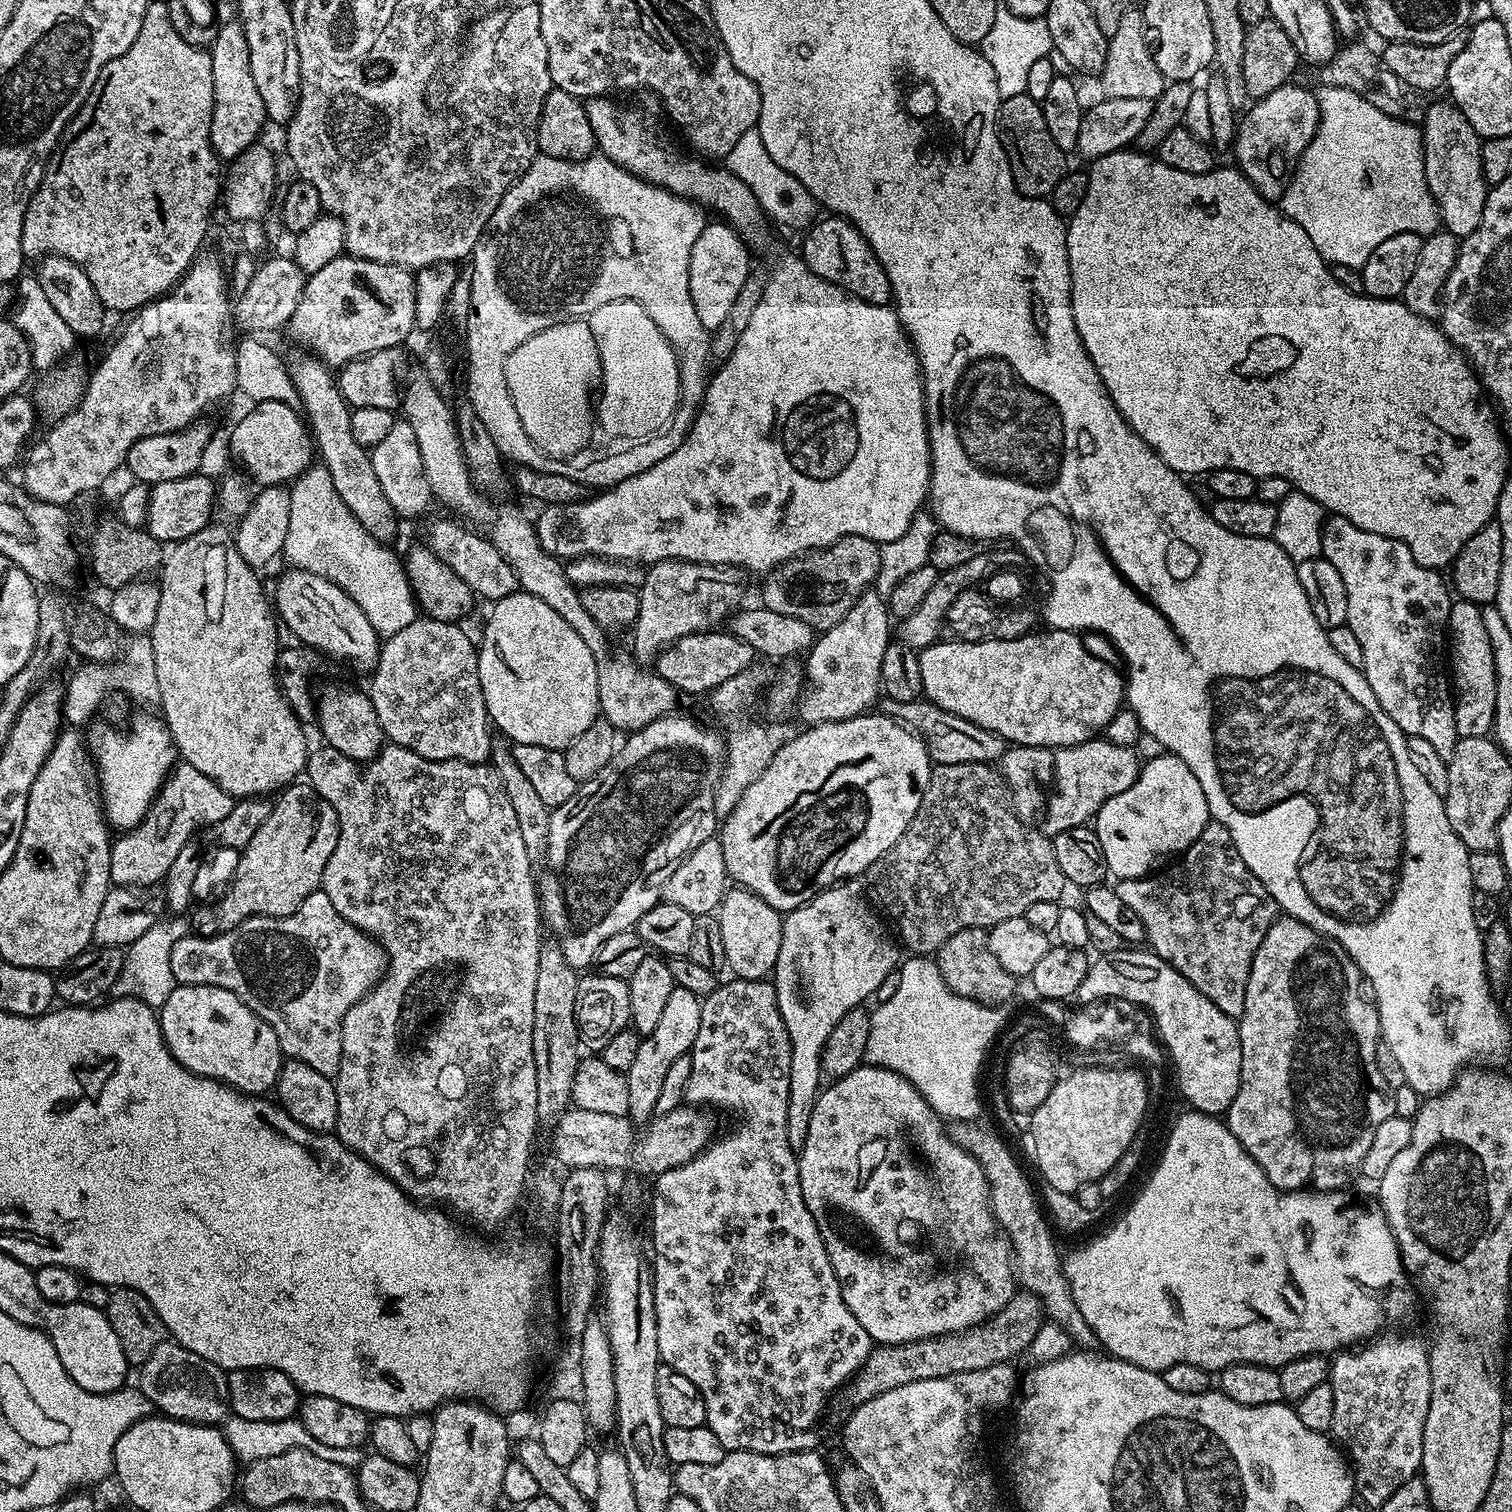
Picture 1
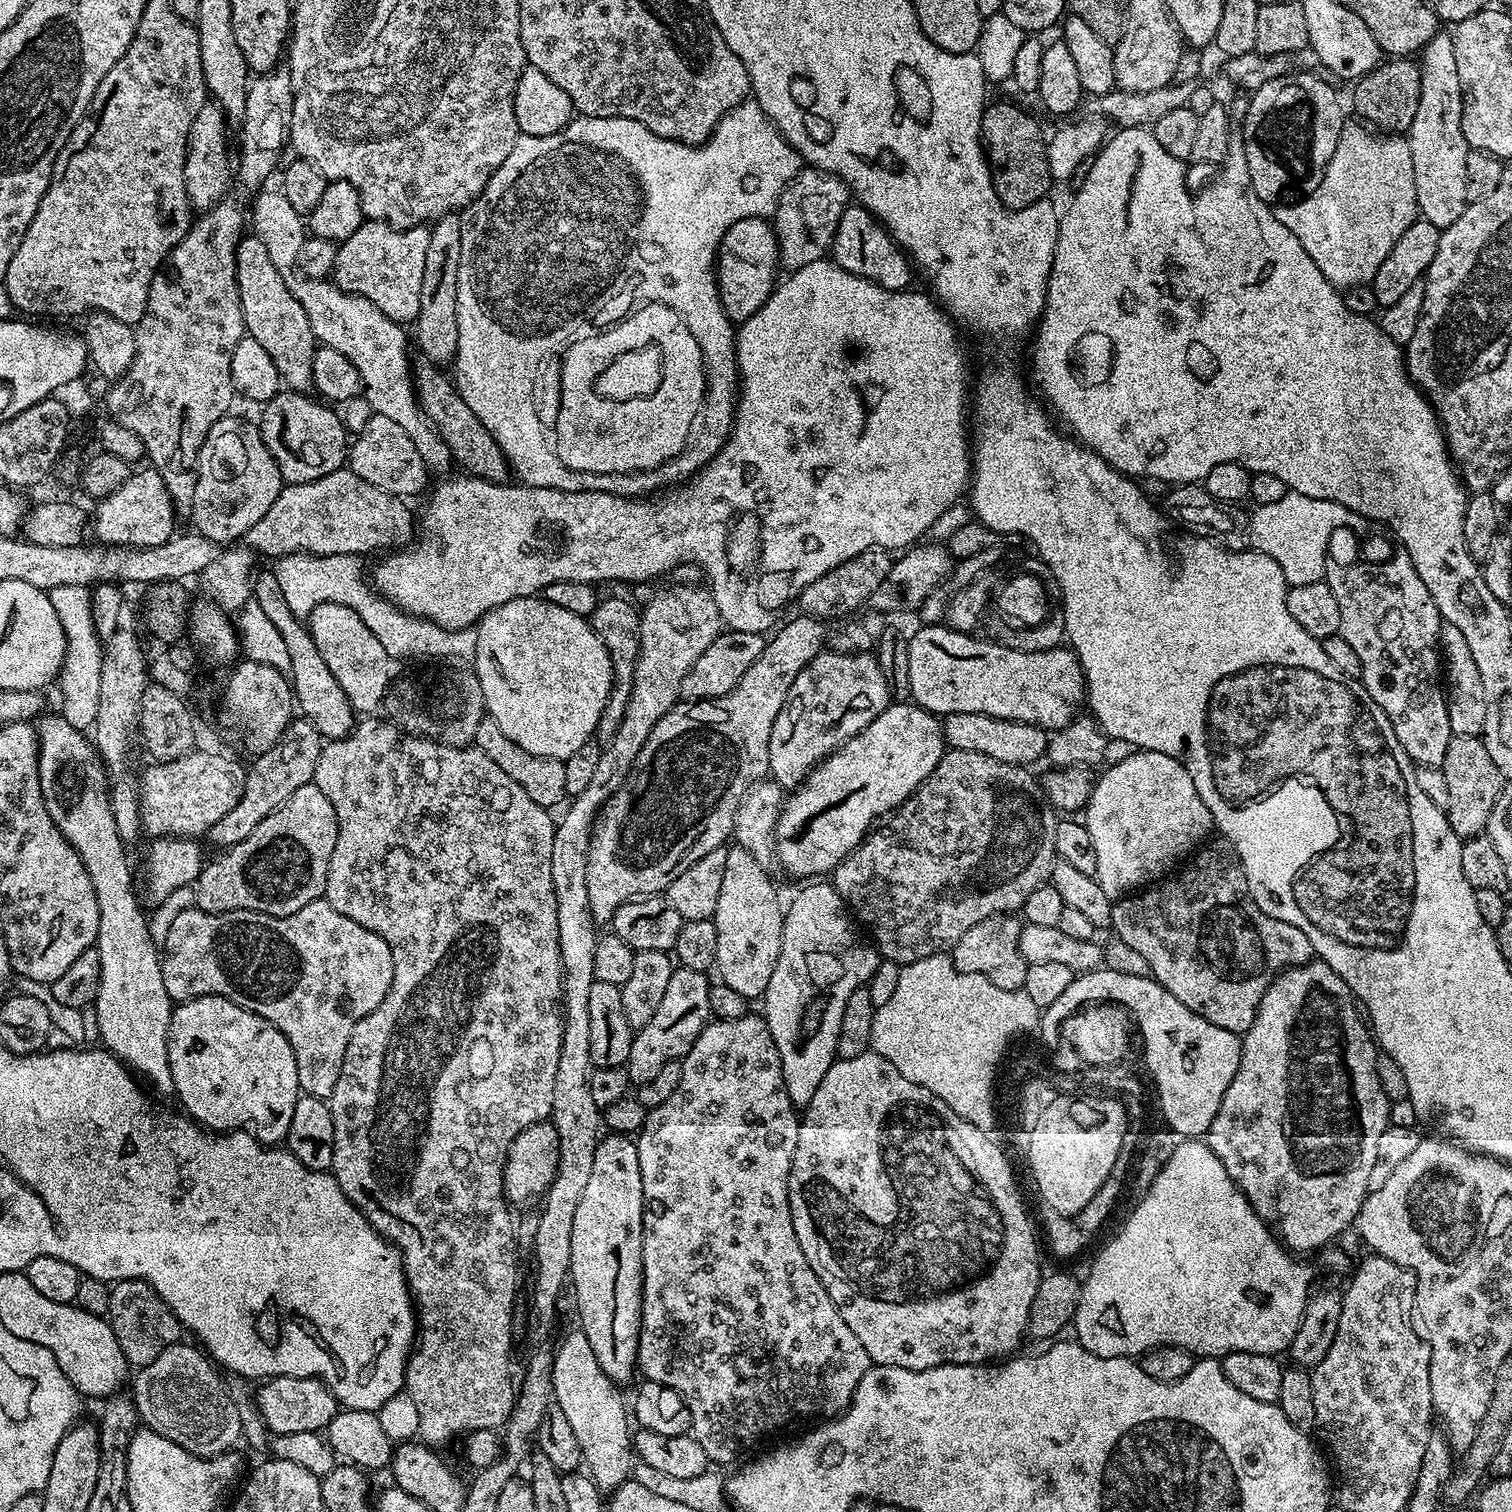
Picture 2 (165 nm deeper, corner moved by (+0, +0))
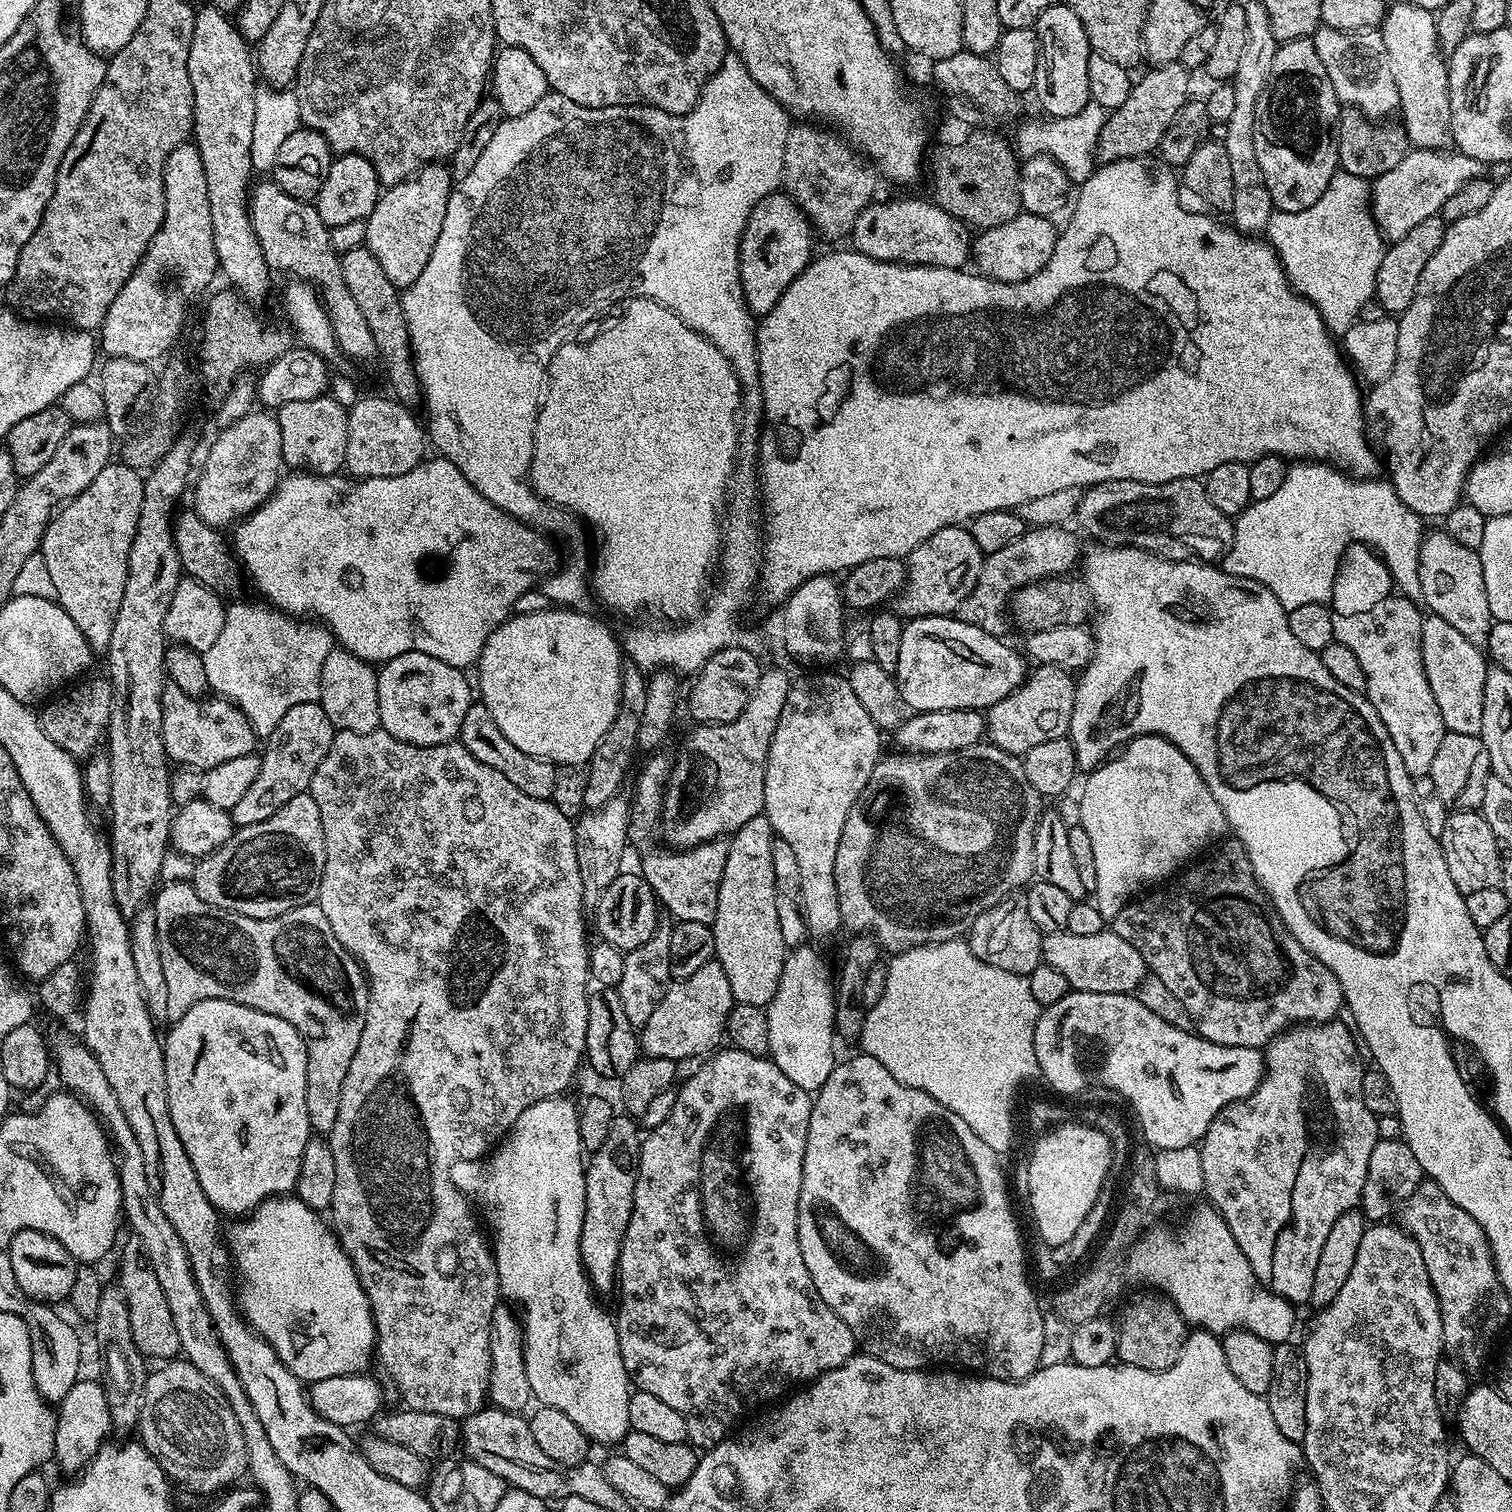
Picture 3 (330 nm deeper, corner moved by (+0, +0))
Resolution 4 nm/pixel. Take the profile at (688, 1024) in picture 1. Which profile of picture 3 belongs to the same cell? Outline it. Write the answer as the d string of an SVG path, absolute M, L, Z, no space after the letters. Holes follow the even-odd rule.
M714 958L706 962L706 966L701 966L694 974L690 974L690 978L677 980L668 987L666 998L662 998L660 1005L655 1008L650 1022L639 1029L639 1051L646 1056L670 1058L677 1062L688 1060L691 1056L703 1057L711 1053L725 1039L724 1027L733 1003L726 970L722 970L722 966Z

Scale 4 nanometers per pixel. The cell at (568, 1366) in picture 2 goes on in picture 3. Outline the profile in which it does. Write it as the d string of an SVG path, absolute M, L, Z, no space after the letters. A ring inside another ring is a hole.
M561 1094L558 1096L551 1096L550 1098L546 1098L542 1102L534 1102L534 1106L530 1106L530 1110L522 1110L522 1114L518 1114L518 1122L514 1122L514 1126L510 1131L508 1131L508 1135L504 1137L503 1140L500 1141L499 1144L496 1145L494 1151L491 1153L490 1158L484 1158L479 1160L462 1160L457 1159L454 1162L454 1166L450 1170L450 1178L454 1182L456 1188L459 1192L464 1193L465 1196L468 1197L469 1201L479 1211L482 1213L484 1211L483 1219L486 1221L488 1219L488 1224L492 1227L492 1236L490 1232L490 1240L491 1243L494 1245L494 1255L496 1257L496 1269L498 1270L498 1274L500 1275L500 1294L501 1297L505 1301L511 1302L517 1309L518 1307L524 1311L524 1316L522 1315L522 1327L524 1330L524 1361L526 1362L526 1378L530 1378L530 1386L532 1387L532 1394L535 1399L539 1401L541 1405L545 1408L557 1408L558 1410L562 1410L562 1414L568 1415L571 1420L582 1429L582 1434L586 1434L589 1438L589 1441L595 1442L596 1440L600 1444L616 1444L619 1445L621 1441L623 1441L624 1436L627 1432L629 1432L628 1423L630 1422L630 1406L628 1403L630 1402L630 1398L632 1397L632 1392L630 1391L630 1381L628 1375L626 1374L626 1366L622 1362L622 1350L618 1346L618 1334L616 1333L616 1322L615 1319L611 1315L608 1316L606 1313L600 1309L600 1304L598 1301L597 1293L593 1292L592 1284L588 1281L588 1275L584 1272L584 1263L582 1262L582 1254L580 1253L580 1239L582 1238L582 1218L584 1217L584 1211L586 1210L586 1178L584 1177L584 1169L586 1167L586 1153L584 1151L584 1147L582 1146L582 1142L580 1141L580 1135L578 1134L578 1114L580 1113L577 1101L574 1099L567 1100L569 1097L567 1095Z

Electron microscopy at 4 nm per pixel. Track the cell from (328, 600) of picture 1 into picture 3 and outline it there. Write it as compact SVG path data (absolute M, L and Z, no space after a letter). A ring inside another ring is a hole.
M339 646L322 662L322 682L320 683L319 704L326 710L332 727L345 732L354 730L356 734L368 734L381 727L378 706L377 669L367 660L358 659L353 652Z

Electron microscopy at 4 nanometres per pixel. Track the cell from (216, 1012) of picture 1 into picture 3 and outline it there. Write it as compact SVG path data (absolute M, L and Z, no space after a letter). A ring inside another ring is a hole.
M203 1000L182 1018L178 1018L171 1025L168 1036L163 1037L164 1065L166 1066L166 1094L170 1102L170 1122L174 1122L174 1130L186 1149L186 1158L190 1158L190 1166L194 1166L194 1174L198 1174L198 1182L202 1182L202 1190L206 1198L221 1214L230 1212L233 1216L249 1213L270 1196L283 1196L291 1193L296 1186L298 1170L302 1166L302 1150L306 1150L306 1142L313 1135L310 1118L306 1114L306 1046L304 1039L282 1018L274 1014L266 1014L262 1010L254 1010L250 1006L242 1006L238 1002L229 1000Z

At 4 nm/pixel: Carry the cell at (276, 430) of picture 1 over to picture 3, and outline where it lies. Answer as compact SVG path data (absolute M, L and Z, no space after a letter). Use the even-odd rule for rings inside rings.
M325 394L318 398L306 398L306 402L286 402L275 413L275 417L282 430L282 454L289 469L300 474L334 476L344 468L348 437L345 405Z

